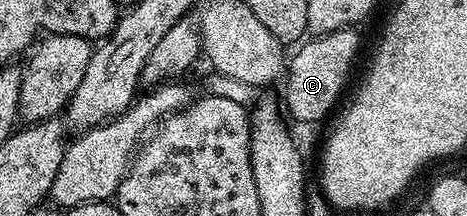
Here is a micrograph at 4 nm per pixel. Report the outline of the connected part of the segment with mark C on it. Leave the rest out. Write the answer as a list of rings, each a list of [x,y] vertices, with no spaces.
[[[348,28],[320,34],[312,37],[310,39],[312,42],[304,41],[292,58],[290,55],[289,65],[285,70],[285,83],[287,82],[285,106],[290,115],[292,112],[303,122],[319,122],[322,118],[330,116],[331,109],[338,104],[339,97],[347,86],[347,77],[355,66],[355,57],[359,54],[359,32],[358,29]]]

